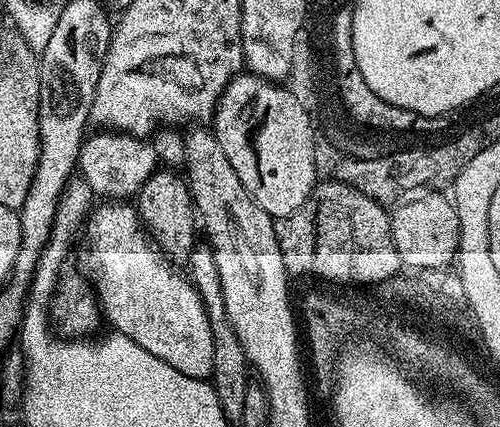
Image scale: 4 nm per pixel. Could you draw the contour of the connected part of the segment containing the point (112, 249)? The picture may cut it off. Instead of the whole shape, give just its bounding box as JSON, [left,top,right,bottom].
[85,202,215,380]

